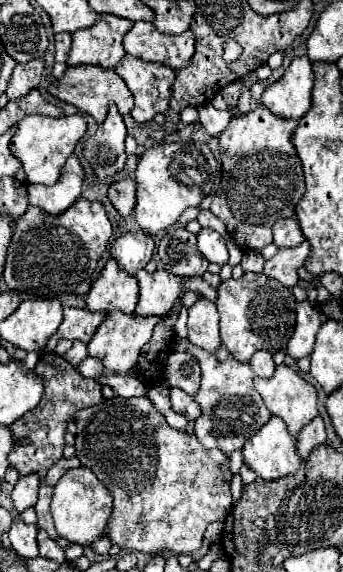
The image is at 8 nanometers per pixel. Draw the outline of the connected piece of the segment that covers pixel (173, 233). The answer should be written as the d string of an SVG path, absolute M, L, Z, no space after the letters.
M187 228L169 230L161 238L157 252L161 262L165 264L163 268L179 276L201 276L209 264L197 250L195 234L191 234Z

